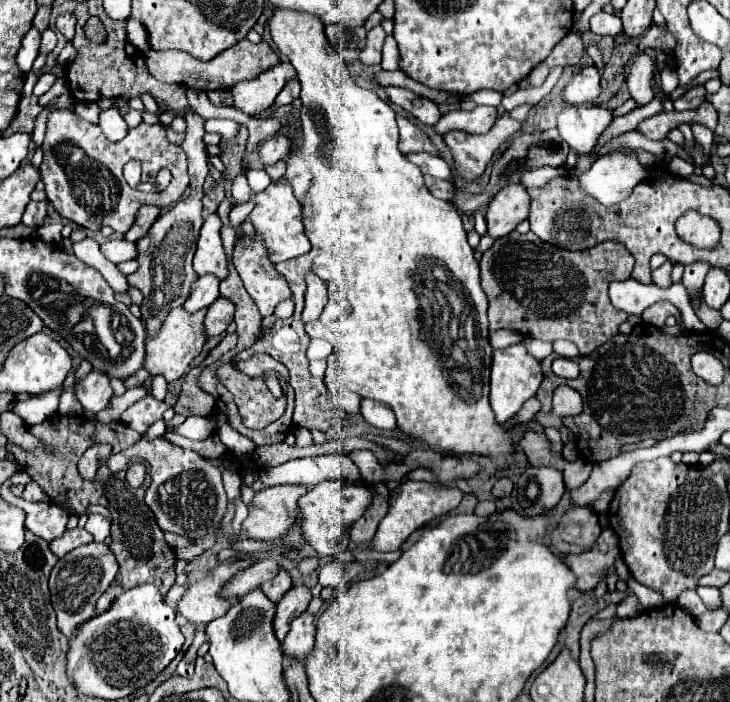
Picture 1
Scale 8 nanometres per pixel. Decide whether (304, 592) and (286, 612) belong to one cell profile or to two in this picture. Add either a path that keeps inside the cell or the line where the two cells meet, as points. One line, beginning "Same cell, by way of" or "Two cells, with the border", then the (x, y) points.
Same cell, by way of (296, 602)

